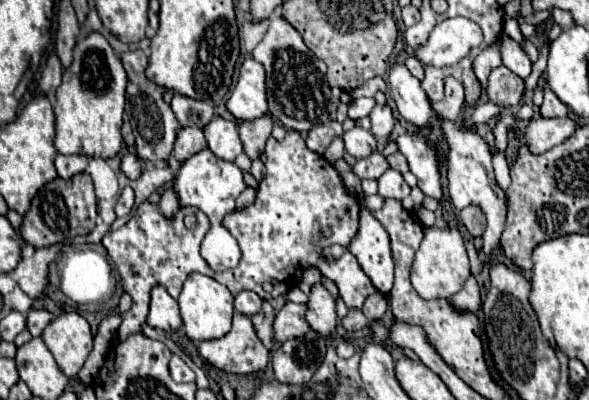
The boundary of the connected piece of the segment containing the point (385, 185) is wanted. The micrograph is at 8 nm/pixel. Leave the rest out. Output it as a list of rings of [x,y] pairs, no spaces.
[[[386,169],[378,179],[378,195],[390,197],[390,199],[404,199],[410,193],[410,187],[406,185],[404,177],[396,169]]]

